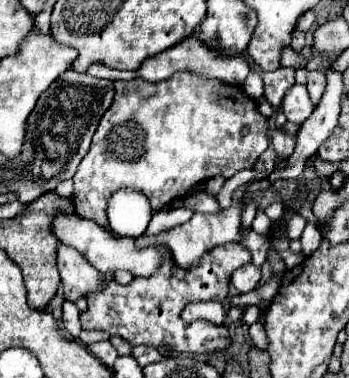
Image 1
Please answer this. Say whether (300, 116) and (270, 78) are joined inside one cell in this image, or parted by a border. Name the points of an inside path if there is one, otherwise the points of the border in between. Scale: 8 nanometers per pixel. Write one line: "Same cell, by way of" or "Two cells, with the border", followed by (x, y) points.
Two cells, with the border (280, 110), (284, 94), (286, 94), (286, 92), (295, 83)

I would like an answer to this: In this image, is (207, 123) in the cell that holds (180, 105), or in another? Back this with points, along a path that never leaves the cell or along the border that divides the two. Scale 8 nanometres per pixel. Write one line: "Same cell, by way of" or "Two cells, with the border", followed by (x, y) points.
Same cell, by way of (206, 109)

